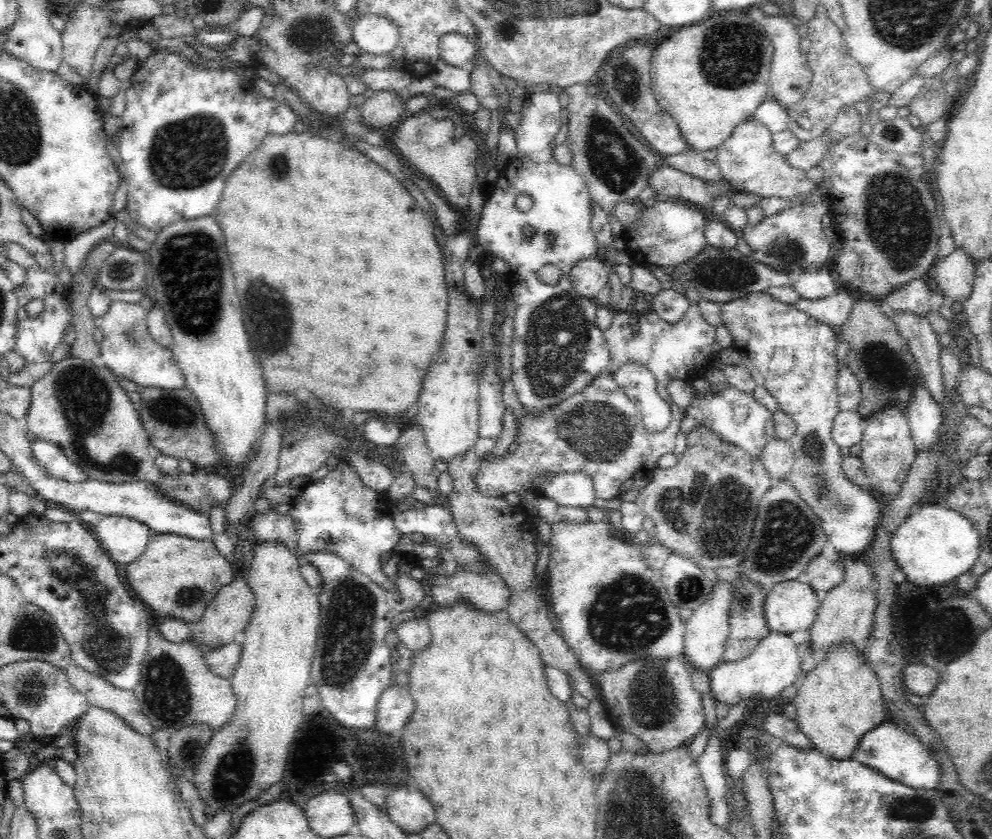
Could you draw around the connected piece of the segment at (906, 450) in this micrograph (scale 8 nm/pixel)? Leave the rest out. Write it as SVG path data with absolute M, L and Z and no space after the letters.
M888 404L882 410L872 412L866 418L866 430L862 438L862 456L864 468L868 474L878 478L878 494L898 494L918 452L912 440L912 430L908 424L908 414L898 404Z

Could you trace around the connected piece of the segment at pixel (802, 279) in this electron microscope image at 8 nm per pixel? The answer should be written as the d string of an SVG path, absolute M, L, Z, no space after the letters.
M810 268L806 272L800 272L792 284L800 298L806 300L820 300L838 292L838 278L832 268Z

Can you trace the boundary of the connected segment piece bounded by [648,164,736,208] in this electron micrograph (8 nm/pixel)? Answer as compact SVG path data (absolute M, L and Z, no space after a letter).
M656 166L648 174L648 186L658 194L668 194L672 200L682 200L682 202L692 202L704 208L712 208L712 200L716 198L718 192L728 192L730 196L736 194L732 186L722 178L722 182L710 186L706 180L688 176L672 166Z

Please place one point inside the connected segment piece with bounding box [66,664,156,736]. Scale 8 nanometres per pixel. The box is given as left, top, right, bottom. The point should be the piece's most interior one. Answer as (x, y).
(100, 693)

